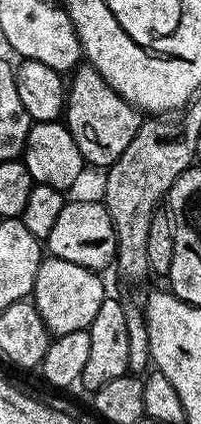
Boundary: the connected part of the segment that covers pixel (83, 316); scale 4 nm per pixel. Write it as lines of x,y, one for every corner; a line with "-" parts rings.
46,256
42,260
35,275
31,300
50,334
62,337
71,331
88,330
107,296
104,283
97,277
100,276
94,270
79,263
67,263
67,259

